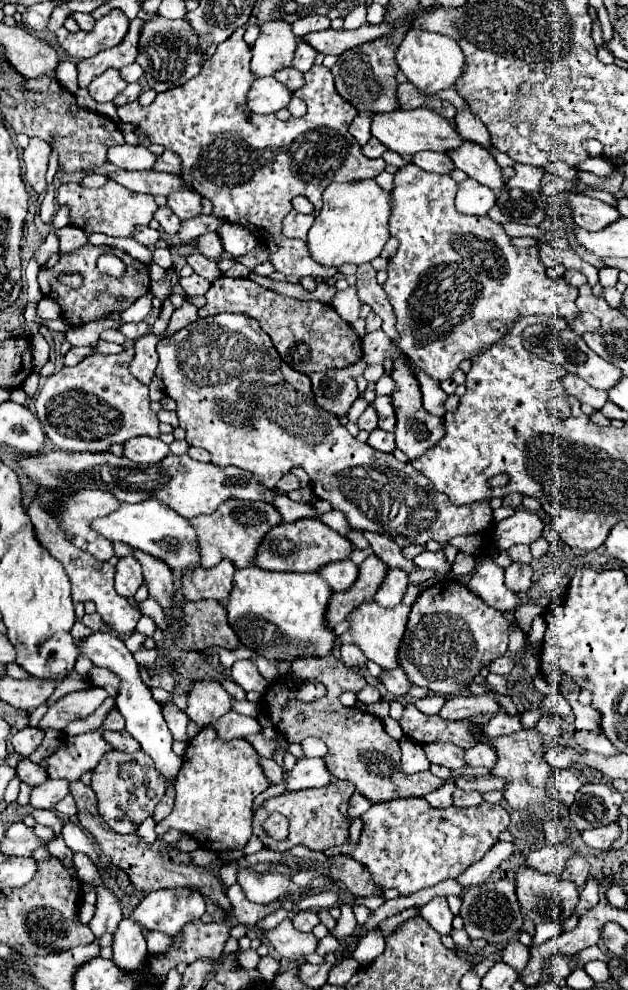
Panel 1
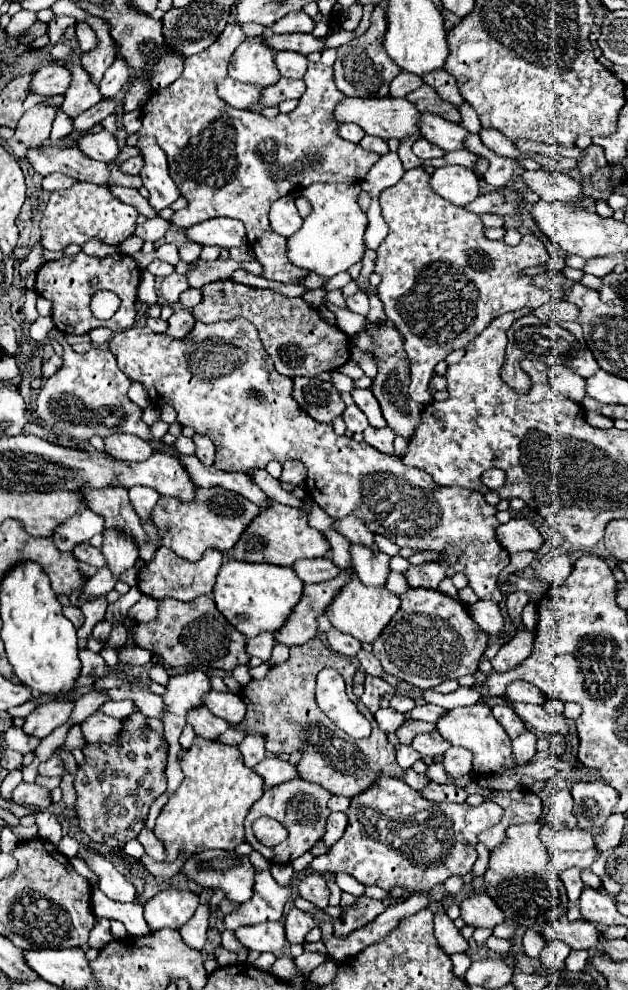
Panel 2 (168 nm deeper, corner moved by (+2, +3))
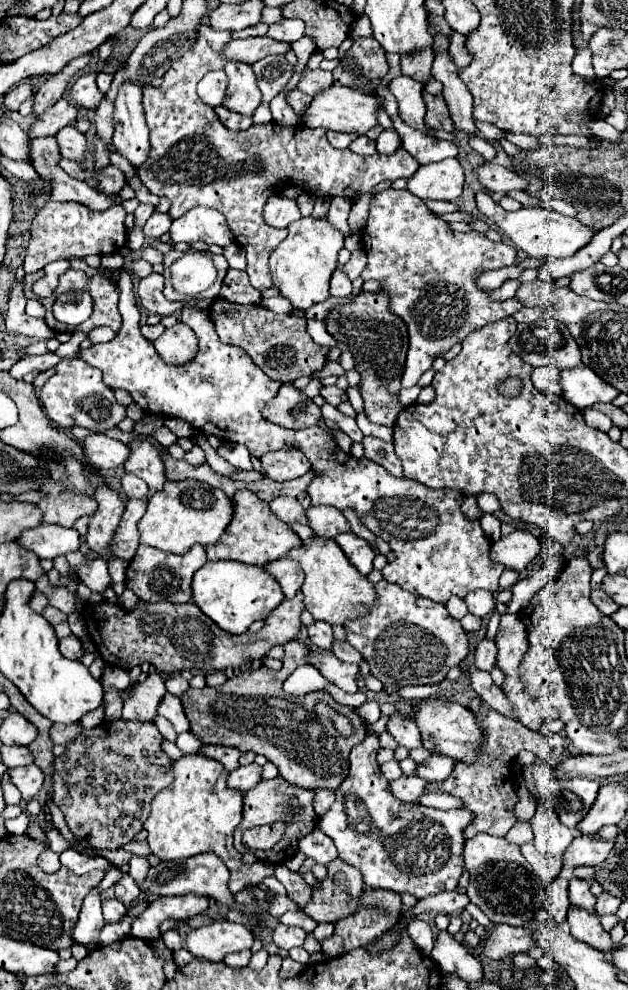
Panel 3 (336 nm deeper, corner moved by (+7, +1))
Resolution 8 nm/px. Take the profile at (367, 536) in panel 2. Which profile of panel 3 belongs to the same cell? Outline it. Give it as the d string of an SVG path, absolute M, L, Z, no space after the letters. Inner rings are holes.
M319 505L319 507L309 507L307 509L309 525L319 537L333 537L337 533L347 533L351 531L349 523L345 521L343 513L339 509L333 509L329 505Z

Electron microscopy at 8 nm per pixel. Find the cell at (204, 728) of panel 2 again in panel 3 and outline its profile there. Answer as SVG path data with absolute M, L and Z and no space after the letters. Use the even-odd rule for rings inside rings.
M167 693L167 695L161 699L161 703L159 703L159 707L157 707L157 713L163 715L165 719L169 719L177 733L189 731L189 721L185 719L185 713L183 713L181 701L179 701L175 695Z

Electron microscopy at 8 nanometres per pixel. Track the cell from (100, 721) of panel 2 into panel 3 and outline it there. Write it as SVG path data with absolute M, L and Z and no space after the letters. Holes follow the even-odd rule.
M55 723L49 731L49 737L55 745L65 745L69 743L69 739L75 739L77 735L81 733L81 725L75 723L75 725L61 725L61 723Z

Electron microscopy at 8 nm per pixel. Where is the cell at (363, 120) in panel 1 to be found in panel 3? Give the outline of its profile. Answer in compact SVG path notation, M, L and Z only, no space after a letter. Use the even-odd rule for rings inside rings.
M327 131L327 139L329 139L329 143L331 143L333 147L345 149L345 147L349 147L349 143L351 143L353 139L357 139L357 135L353 135L353 133L335 133L335 131Z

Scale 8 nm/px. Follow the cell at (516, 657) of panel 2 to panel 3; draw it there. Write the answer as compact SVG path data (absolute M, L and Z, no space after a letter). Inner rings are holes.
M481 639L477 645L475 645L475 667L477 669L483 669L483 671L491 671L495 667L495 657L497 657L497 647L491 639Z

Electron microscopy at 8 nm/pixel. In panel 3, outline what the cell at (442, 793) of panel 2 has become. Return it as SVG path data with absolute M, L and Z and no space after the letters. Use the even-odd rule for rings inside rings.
M401 775L399 779L389 783L389 791L399 799L399 801L411 801L415 803L427 789L429 783L425 783L425 779L417 779L417 777L407 777Z

